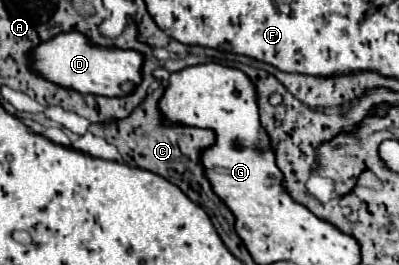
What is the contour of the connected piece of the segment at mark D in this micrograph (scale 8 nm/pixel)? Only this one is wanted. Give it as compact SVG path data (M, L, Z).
M60 33L54 39L38 45L32 51L32 69L42 77L80 93L104 95L104 97L124 97L130 95L142 83L144 55L132 49L118 47L96 47L88 41L84 33Z

